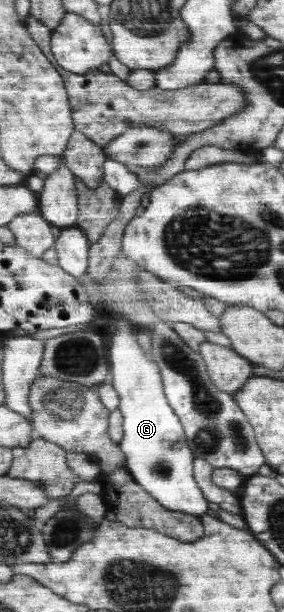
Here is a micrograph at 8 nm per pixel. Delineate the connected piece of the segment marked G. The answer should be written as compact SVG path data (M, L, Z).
M116 317L110 322L111 386L119 396L117 408L123 416L123 438L118 443L125 454L125 466L148 493L164 508L185 512L200 518L211 513L209 502L201 492L193 473L194 455L185 440L184 426L169 406L162 388L162 378L156 361L136 340L136 328Z

